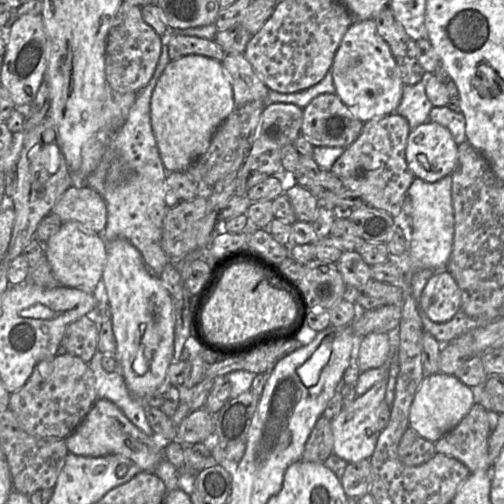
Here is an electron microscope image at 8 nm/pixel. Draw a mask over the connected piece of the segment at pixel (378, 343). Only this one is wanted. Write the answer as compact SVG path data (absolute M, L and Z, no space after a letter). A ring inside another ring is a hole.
M372 332L364 337L358 351L360 373L380 368L389 356L389 336L384 332Z

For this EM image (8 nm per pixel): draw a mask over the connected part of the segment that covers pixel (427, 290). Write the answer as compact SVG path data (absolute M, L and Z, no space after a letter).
M442 269L431 276L421 293L420 307L436 323L450 321L461 309L461 291L449 271Z

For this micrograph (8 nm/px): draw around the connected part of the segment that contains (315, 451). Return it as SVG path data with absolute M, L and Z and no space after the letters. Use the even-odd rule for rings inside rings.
M323 415L317 420L308 440L306 441L301 460L306 462L324 463L333 453L334 437L331 420Z

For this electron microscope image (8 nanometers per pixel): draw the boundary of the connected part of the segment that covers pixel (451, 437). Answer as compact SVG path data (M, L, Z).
M474 403L468 414L447 434L435 442L436 453L462 462L471 473L491 473L489 438L492 433L488 411Z

